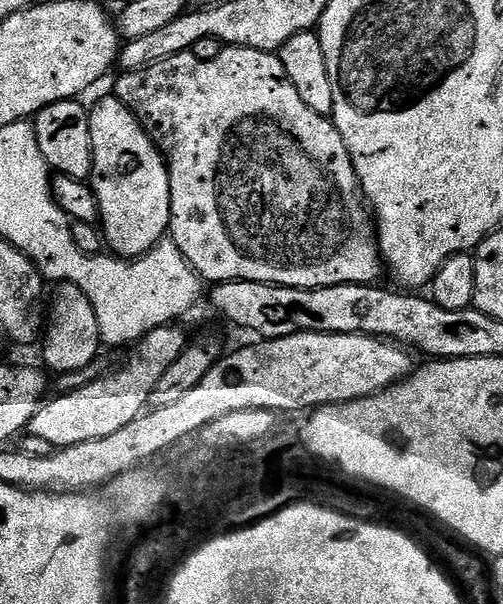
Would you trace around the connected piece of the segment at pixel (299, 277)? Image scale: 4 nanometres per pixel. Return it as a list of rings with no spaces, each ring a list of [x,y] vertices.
[[[237,47],[223,48],[220,55],[216,55],[216,59],[196,59],[193,51],[181,53],[175,57],[169,57],[163,61],[158,61],[155,65],[149,65],[146,69],[132,69],[121,74],[123,77],[118,81],[118,90],[116,96],[130,109],[131,115],[142,125],[150,138],[154,140],[154,146],[159,153],[166,158],[166,168],[170,170],[170,227],[168,230],[169,240],[176,243],[176,247],[180,247],[180,251],[184,255],[184,259],[188,259],[188,263],[199,278],[210,280],[210,283],[221,283],[223,281],[255,281],[256,283],[264,283],[265,285],[283,285],[284,287],[296,287],[297,289],[323,289],[324,287],[336,287],[337,285],[372,285],[379,279],[378,276],[384,273],[384,261],[378,250],[378,239],[376,236],[376,225],[372,220],[371,210],[368,208],[368,198],[362,191],[362,185],[358,181],[356,175],[356,167],[350,158],[348,147],[344,143],[344,139],[340,135],[340,131],[334,126],[333,120],[329,117],[321,117],[316,115],[316,111],[312,111],[312,107],[308,107],[308,103],[304,103],[304,99],[300,99],[300,95],[296,91],[296,87],[292,87],[292,83],[288,79],[288,75],[282,66],[282,60],[274,53],[265,53],[264,51],[256,51],[255,49],[239,49]]]

